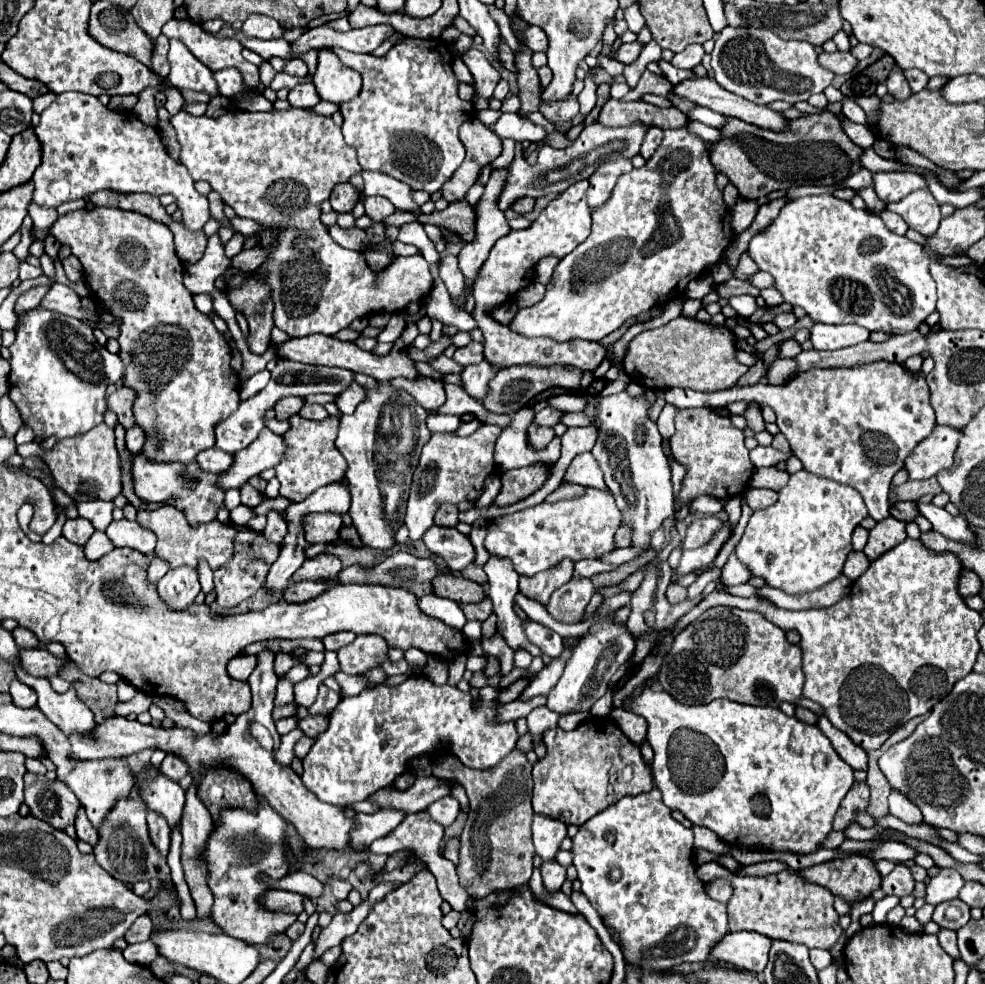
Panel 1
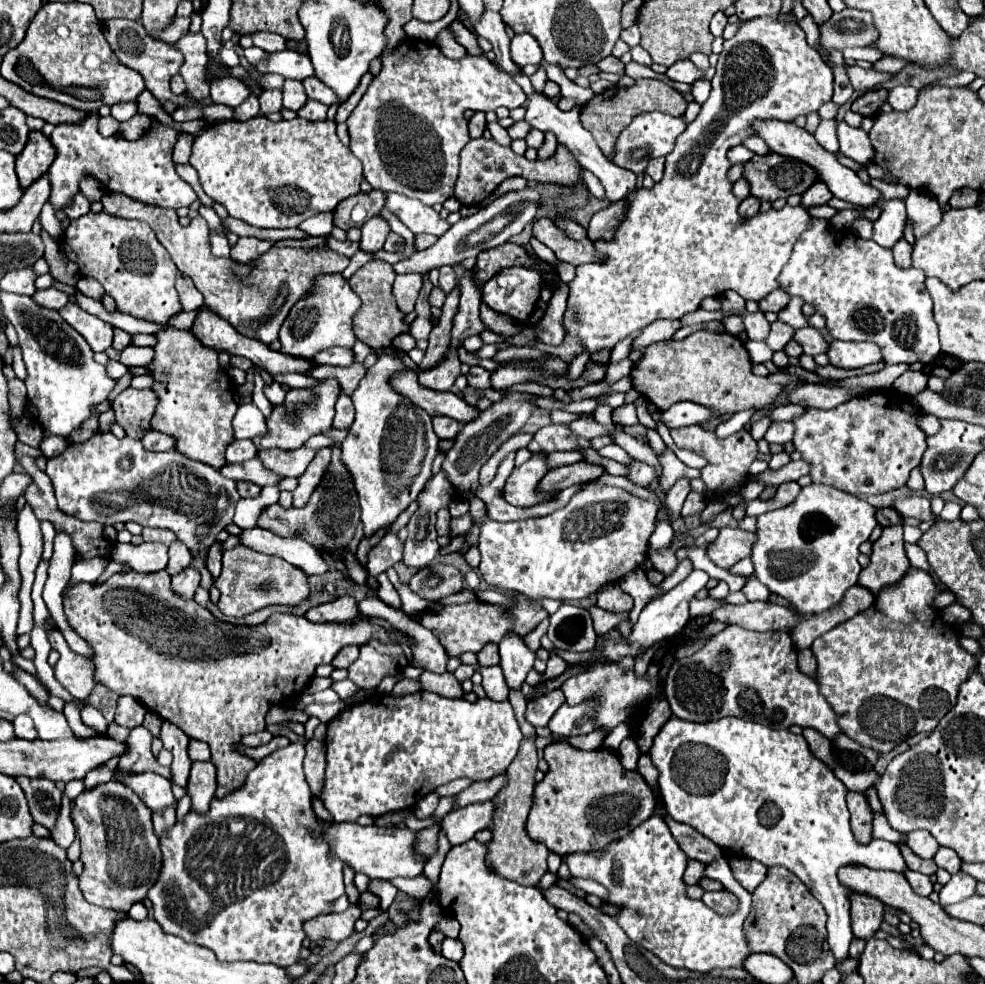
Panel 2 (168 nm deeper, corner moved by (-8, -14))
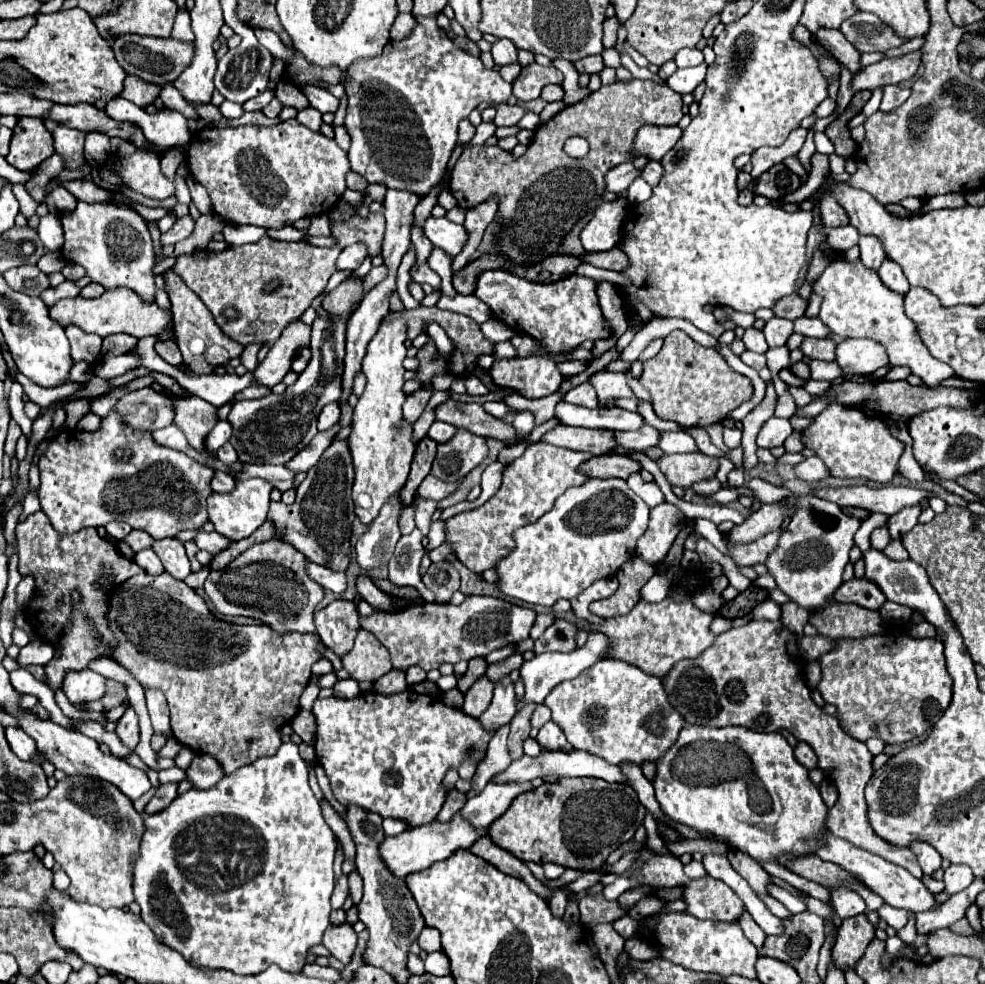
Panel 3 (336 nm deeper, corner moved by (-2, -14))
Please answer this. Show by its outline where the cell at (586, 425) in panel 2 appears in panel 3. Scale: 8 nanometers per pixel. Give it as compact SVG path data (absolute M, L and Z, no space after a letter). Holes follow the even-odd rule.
M644 426L636 432L614 432L614 440L618 446L626 450L646 450L648 446L658 444L658 430L652 426Z

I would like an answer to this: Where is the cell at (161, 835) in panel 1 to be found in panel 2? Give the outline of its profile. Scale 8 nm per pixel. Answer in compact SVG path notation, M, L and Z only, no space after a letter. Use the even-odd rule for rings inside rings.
M168 806L164 810L156 810L152 812L152 822L154 822L154 832L156 836L162 834L164 830L172 828L176 822L176 806Z

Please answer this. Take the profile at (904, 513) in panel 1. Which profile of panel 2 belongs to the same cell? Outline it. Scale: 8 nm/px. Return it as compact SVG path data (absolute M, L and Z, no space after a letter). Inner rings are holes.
M878 508L876 510L876 522L880 526L890 526L890 524L898 524L900 516L896 512L892 512L892 508Z

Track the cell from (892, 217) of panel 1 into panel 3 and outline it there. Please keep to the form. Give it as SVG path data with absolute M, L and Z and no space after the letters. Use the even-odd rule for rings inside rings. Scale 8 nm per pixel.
M886 258L886 260L882 262L878 274L880 274L882 282L884 282L888 288L892 288L892 290L896 290L896 292L900 292L900 294L906 294L906 292L908 292L910 284L906 282L906 276L902 274L902 268L900 268L896 262L888 262L888 258Z

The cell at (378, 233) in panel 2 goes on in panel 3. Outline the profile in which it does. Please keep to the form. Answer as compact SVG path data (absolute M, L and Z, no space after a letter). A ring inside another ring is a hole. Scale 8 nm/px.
M362 242L354 244L354 246L342 250L342 254L338 256L336 266L338 266L338 270L354 270L354 268L358 268L362 264L362 260L366 256L368 256L366 254L366 244L362 244Z

